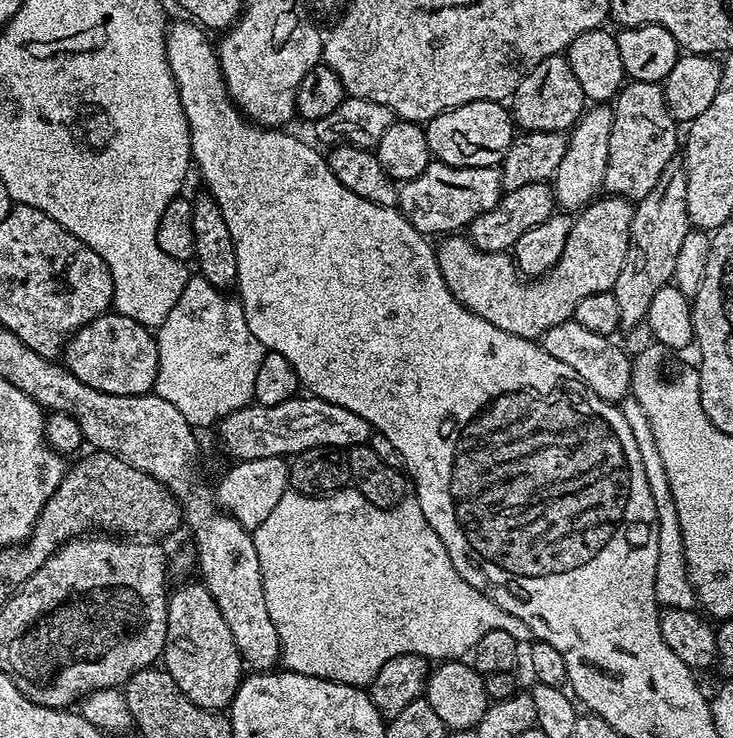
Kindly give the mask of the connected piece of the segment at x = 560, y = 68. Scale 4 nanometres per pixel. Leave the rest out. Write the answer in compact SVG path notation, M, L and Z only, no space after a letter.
M563 55L551 56L534 70L530 70L522 78L510 100L510 115L517 129L524 132L563 132L567 133L572 125L584 115L586 111L586 97L582 86L578 86L578 78L574 78L574 70L570 70L570 62Z

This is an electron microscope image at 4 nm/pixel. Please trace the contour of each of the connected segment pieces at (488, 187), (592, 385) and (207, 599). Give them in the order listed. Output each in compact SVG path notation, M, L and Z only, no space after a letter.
M433 162L422 170L422 174L418 174L418 178L405 180L399 185L398 208L419 232L456 234L467 229L474 218L494 207L501 195L499 167L455 168Z
M573 318L554 326L542 338L542 347L558 362L566 362L570 370L574 370L598 398L609 402L620 402L631 393L632 390L632 365L633 361L619 348L612 344L609 337L602 334L593 334L586 330L586 326L578 326Z
M202 582L195 583L182 585L168 597L168 633L162 667L190 702L203 708L224 710L240 689L246 665L240 658L234 634L230 634L230 626L226 626L226 618L222 618L210 590Z

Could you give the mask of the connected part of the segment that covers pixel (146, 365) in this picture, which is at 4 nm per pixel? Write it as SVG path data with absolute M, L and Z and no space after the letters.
M109 310L104 315L94 318L89 324L83 324L77 332L68 337L62 349L62 363L79 380L86 382L86 386L94 386L94 390L102 390L106 394L147 396L156 387L158 346L155 335L149 329L130 318L121 316L115 310Z

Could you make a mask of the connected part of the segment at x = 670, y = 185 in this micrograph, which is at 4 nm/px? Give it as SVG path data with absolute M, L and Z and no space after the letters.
M669 166L654 191L635 205L630 222L630 246L626 250L626 262L622 262L618 282L612 287L613 294L618 298L618 307L622 309L621 329L627 330L635 324L643 325L654 294L658 294L658 290L672 280L678 250L682 250L682 242L690 231L687 189L687 171L680 166Z

